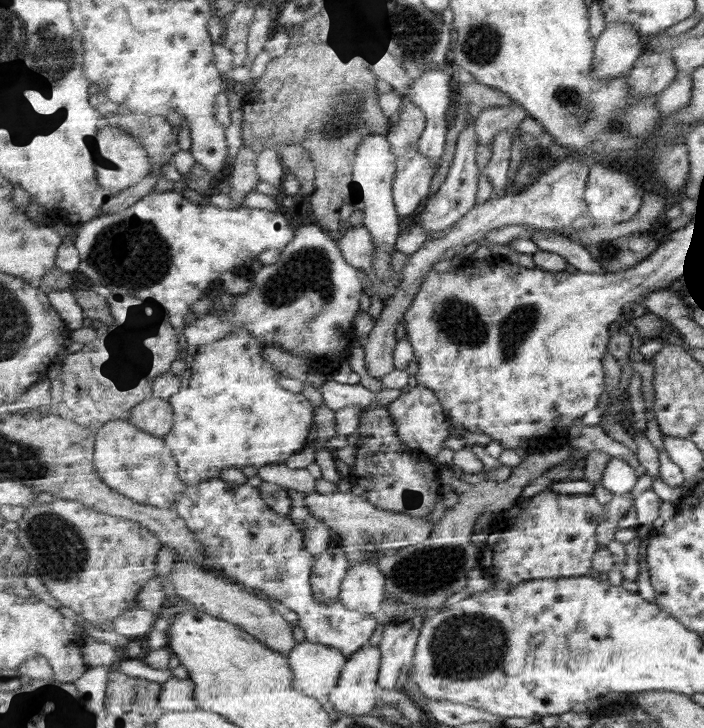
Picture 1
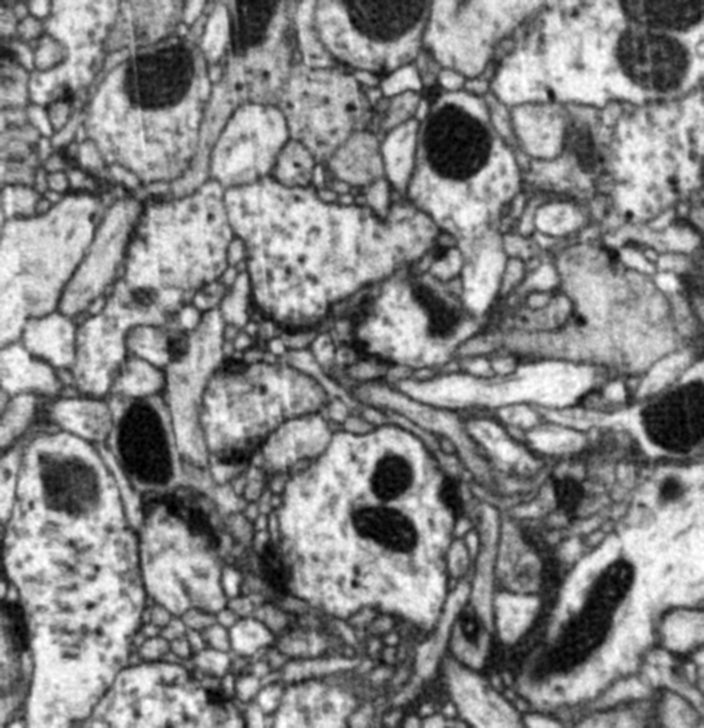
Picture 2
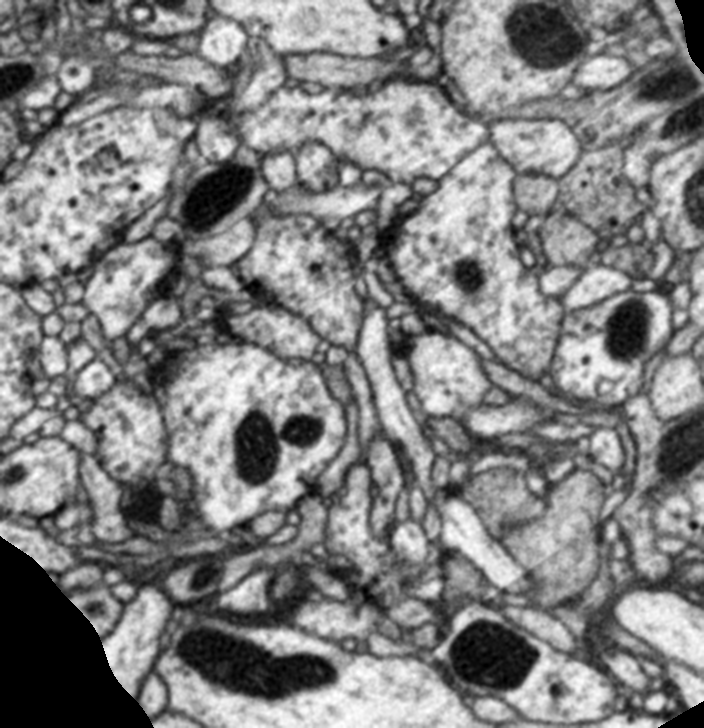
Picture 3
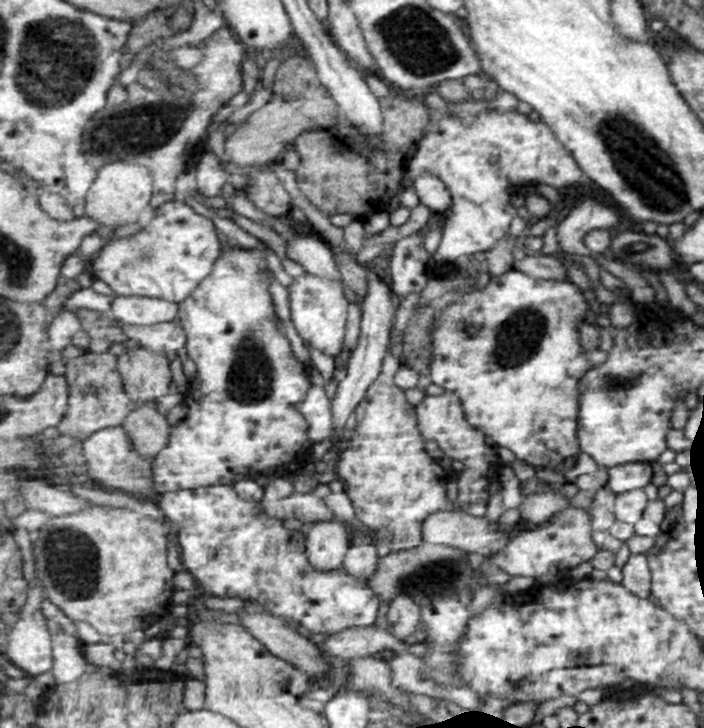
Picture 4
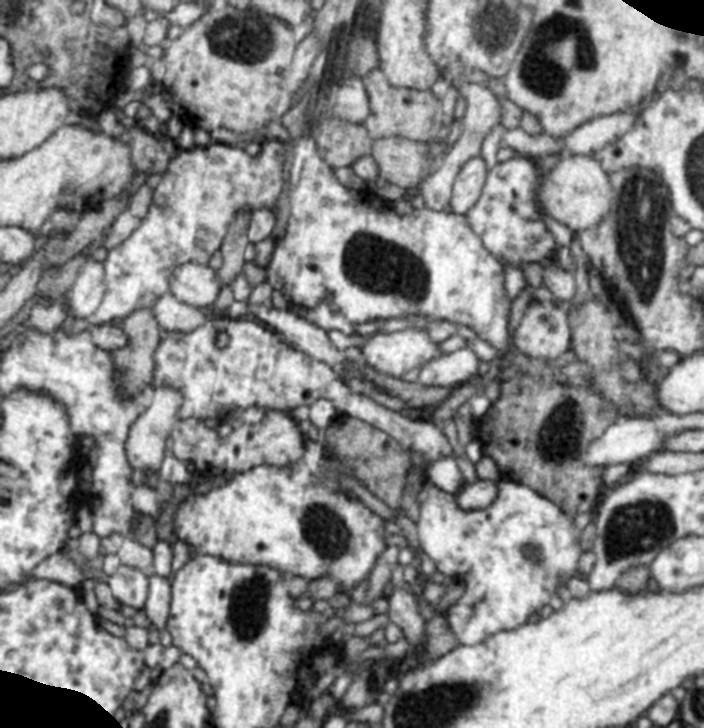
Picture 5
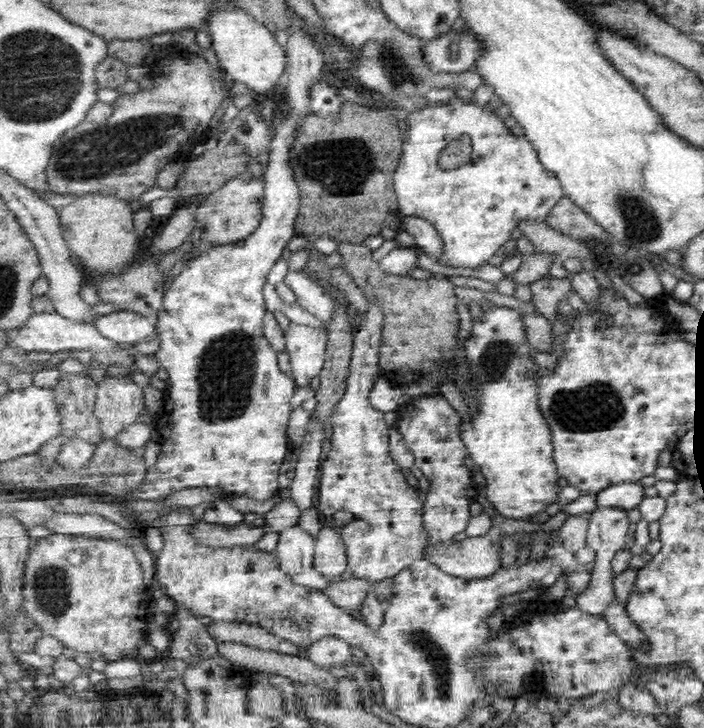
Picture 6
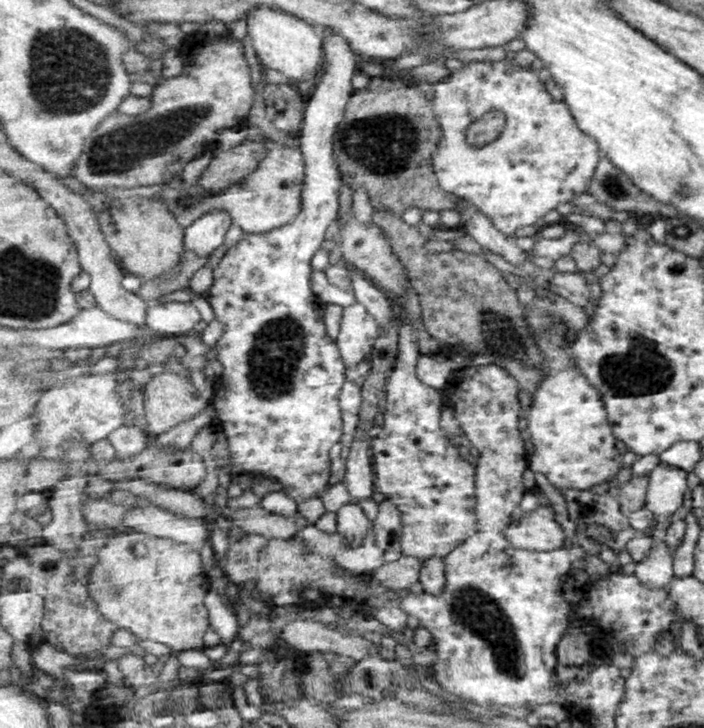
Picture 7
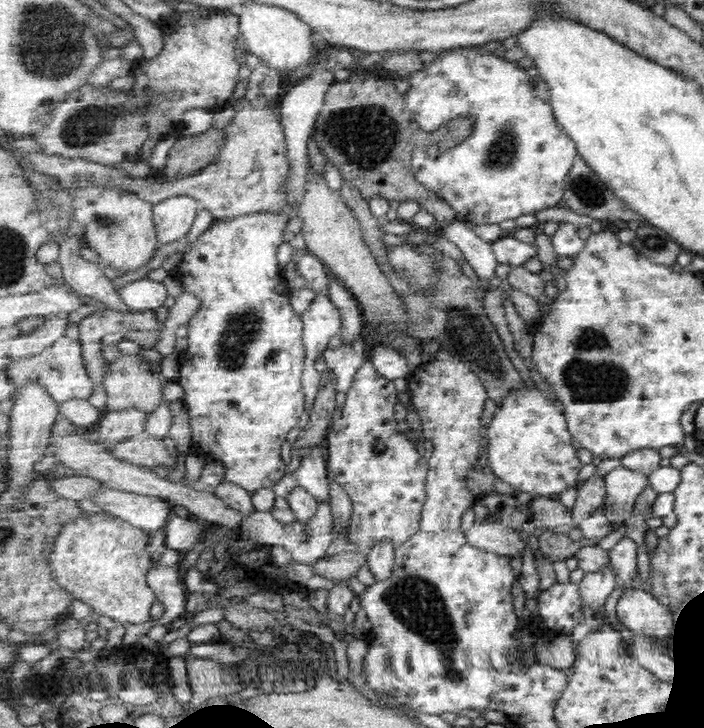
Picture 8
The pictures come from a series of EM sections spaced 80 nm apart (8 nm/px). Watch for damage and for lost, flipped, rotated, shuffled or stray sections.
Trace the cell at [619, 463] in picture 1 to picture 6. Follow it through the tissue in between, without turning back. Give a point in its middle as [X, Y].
[627, 495]

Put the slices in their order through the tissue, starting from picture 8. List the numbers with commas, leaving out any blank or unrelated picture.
8, 7, 6, 5, 4, 3, 2, 1

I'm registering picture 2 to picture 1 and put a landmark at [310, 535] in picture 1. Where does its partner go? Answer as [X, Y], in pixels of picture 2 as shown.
[180, 325]

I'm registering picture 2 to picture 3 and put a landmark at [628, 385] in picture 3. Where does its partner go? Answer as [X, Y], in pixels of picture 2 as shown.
[503, 171]

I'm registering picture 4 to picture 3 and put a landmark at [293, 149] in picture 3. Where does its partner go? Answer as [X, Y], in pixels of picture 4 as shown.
[340, 579]

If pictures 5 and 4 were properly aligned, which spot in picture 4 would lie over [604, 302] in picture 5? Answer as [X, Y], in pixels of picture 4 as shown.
[215, 144]

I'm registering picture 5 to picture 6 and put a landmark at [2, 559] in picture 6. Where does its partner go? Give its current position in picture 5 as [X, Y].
[279, 1]

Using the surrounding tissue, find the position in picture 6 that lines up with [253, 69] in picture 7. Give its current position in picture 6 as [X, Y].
[221, 85]

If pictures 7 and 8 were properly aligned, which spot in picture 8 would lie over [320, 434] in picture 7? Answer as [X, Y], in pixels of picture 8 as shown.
[277, 419]

